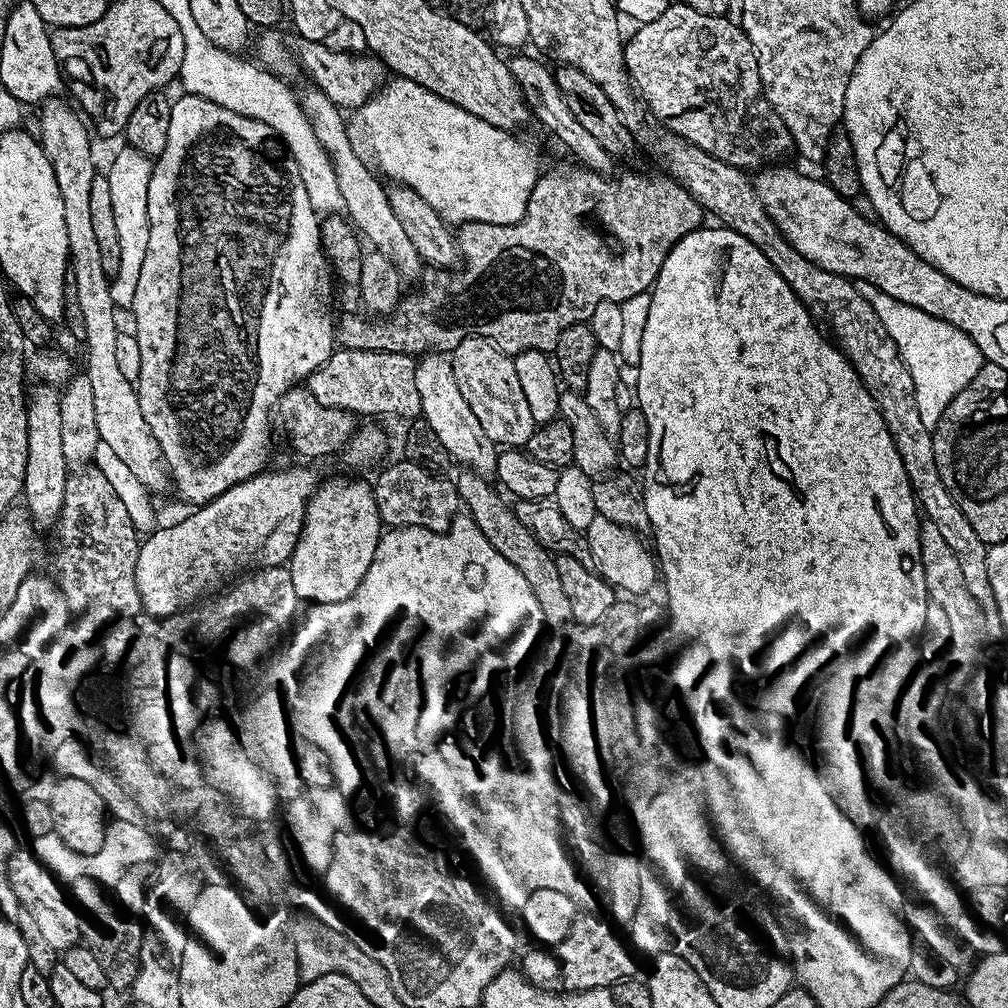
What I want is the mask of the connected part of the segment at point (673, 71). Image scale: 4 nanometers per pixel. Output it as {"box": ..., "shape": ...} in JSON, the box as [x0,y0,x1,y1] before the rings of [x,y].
{"box":[624,2,793,170],"shape":[[[672,2],[658,18],[639,25],[636,30],[632,37],[627,37],[624,45],[624,65],[628,67],[635,91],[642,97],[647,111],[649,108],[667,131],[706,150],[714,158],[745,170],[775,165],[783,161],[780,159],[788,151],[793,151],[790,130],[786,130],[782,118],[778,118],[764,97],[754,46],[735,19],[698,14],[698,10],[690,10],[690,6]]]}

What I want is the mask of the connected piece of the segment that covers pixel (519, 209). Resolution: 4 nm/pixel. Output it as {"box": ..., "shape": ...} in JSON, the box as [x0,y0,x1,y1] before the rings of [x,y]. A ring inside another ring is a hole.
{"box":[347,78,538,226],"shape":[[[403,78],[389,79],[375,96],[351,113],[347,126],[357,155],[371,162],[381,177],[389,176],[392,182],[414,189],[449,225],[459,226],[469,220],[515,222],[524,216],[538,175],[531,150],[516,137],[519,135],[474,118],[462,106],[438,98],[426,86]]]}

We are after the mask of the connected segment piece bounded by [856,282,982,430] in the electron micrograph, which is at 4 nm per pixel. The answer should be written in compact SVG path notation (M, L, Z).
M860 282L856 289L870 306L874 306L874 314L882 318L886 334L894 338L900 356L906 362L906 370L910 370L910 378L914 378L914 398L918 398L922 426L930 430L935 428L946 406L950 406L952 399L972 381L974 374L978 374L982 363L978 346L958 326L882 294L877 285Z

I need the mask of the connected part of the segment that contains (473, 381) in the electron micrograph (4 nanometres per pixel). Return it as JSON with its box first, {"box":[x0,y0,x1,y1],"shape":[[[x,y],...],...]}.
{"box":[450,336,537,446],"shape":[[[471,336],[452,349],[450,353],[454,378],[462,398],[466,398],[478,426],[486,430],[492,443],[497,446],[522,446],[537,428],[534,414],[522,394],[522,382],[518,382],[518,370],[514,370],[514,359],[496,347],[486,336]]]}

